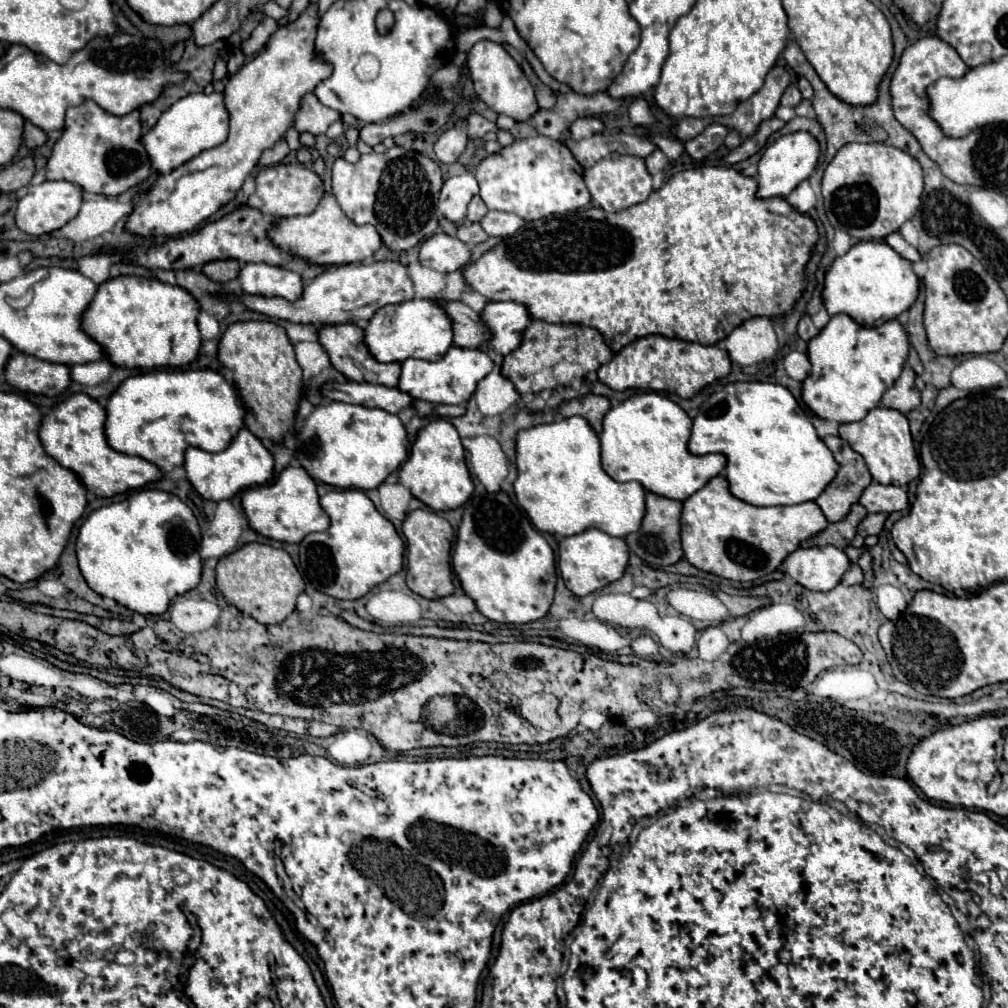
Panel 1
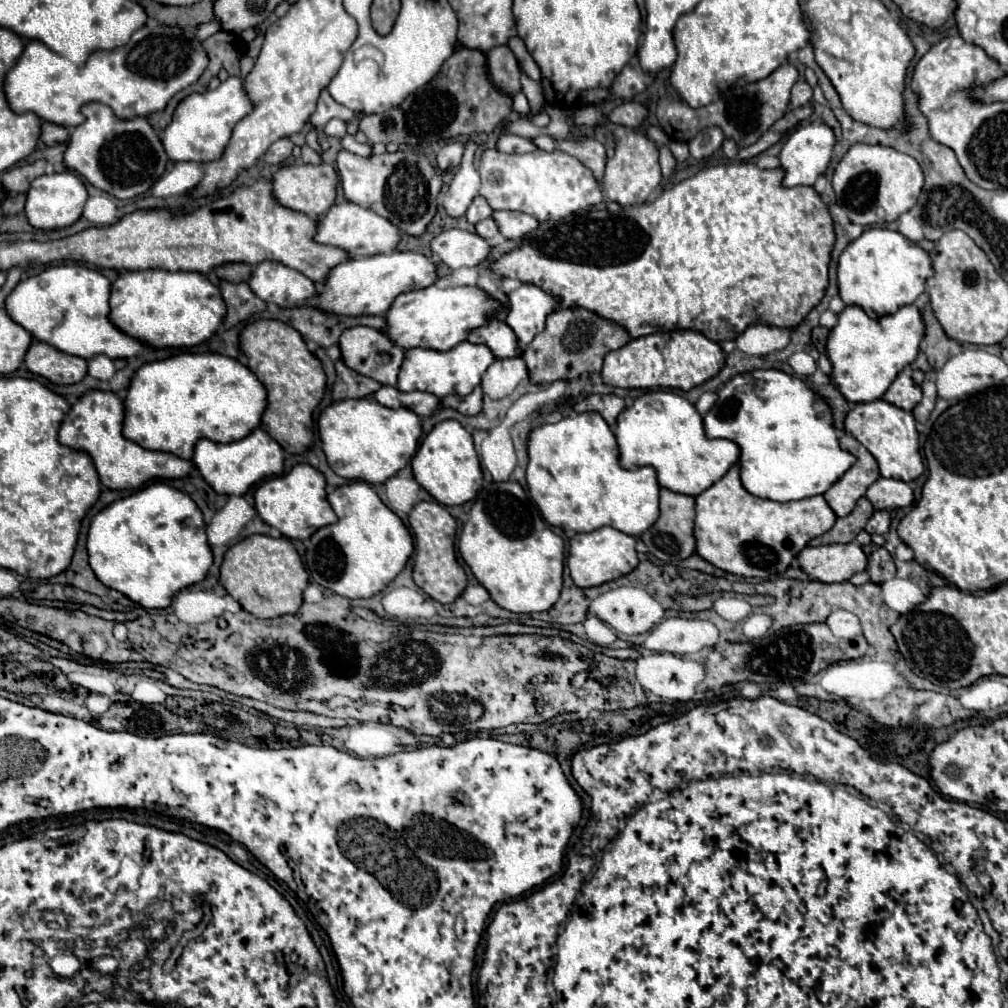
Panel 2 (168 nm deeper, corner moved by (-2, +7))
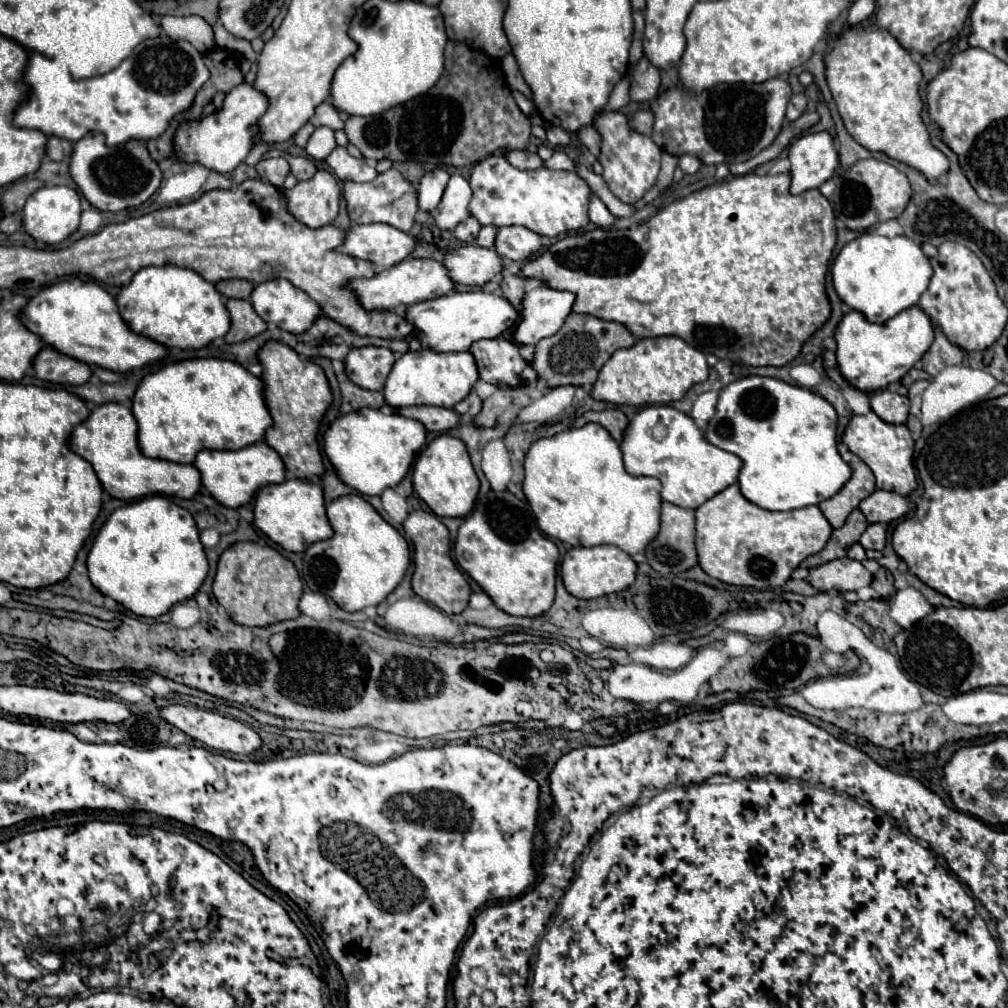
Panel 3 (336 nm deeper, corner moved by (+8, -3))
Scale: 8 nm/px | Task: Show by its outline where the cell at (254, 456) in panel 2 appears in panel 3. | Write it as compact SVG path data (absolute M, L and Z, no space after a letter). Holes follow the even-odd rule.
M254 443L238 451L210 451L204 449L196 455L194 465L202 473L202 485L210 491L210 495L220 501L222 505L228 505L230 509L238 509L252 501L256 491L268 483L282 483L286 479L286 467L280 459L280 455L266 443Z

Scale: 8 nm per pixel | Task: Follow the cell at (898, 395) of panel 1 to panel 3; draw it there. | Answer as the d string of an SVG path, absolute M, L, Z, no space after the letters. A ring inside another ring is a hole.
M880 391L872 397L872 411L888 423L906 423L910 401L908 397L902 397L892 391Z

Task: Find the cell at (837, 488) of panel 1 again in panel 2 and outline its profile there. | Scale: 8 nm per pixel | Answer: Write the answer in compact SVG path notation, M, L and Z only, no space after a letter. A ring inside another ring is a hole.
M844 433L840 437L840 447L850 451L856 457L856 463L824 493L824 499L838 517L846 517L856 501L864 497L866 489L880 477L880 471L876 459L852 435Z

